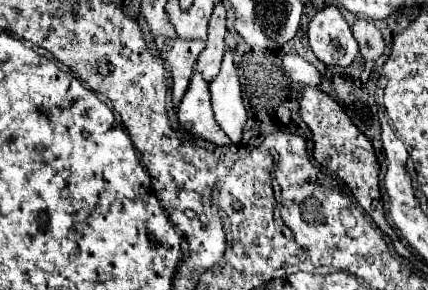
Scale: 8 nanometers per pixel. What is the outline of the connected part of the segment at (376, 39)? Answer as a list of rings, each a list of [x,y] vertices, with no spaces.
[[[358,19],[352,25],[352,33],[360,45],[360,55],[364,59],[378,59],[384,53],[384,39],[374,23],[366,19]]]

